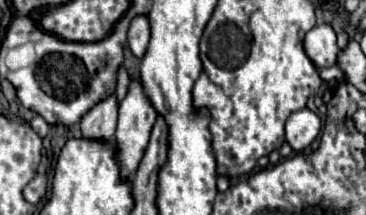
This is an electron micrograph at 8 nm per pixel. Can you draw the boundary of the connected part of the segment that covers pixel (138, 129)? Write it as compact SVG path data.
M133 79L129 83L125 99L119 103L119 125L115 131L117 143L117 159L121 165L123 177L133 177L137 165L145 153L151 127L155 123L157 111L149 97L145 97L145 89L141 89L141 81Z

